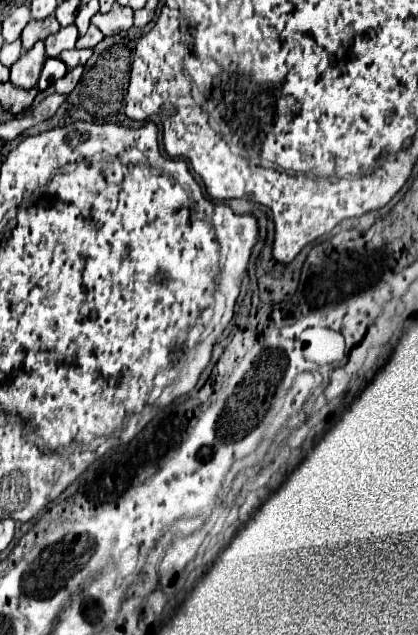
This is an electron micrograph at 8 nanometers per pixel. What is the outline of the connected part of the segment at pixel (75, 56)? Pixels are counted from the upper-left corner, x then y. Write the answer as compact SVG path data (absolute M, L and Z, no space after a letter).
M70 49L70 51L62 51L60 59L66 63L68 69L84 65L92 55L92 49Z

